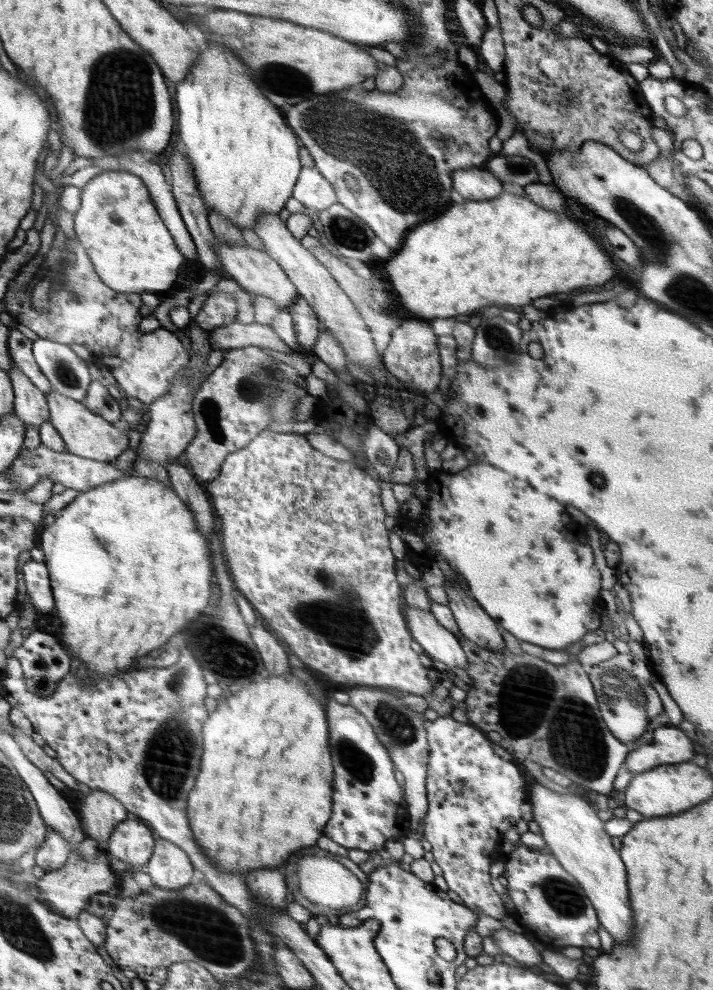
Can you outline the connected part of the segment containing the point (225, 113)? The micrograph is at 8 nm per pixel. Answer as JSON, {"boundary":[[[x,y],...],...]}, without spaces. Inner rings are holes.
{"boundary":[[[208,42],[206,50],[200,50],[200,56],[195,59],[193,67],[189,70],[186,78],[176,85],[176,106],[178,106],[179,134],[180,142],[184,145],[183,153],[192,165],[194,176],[197,182],[198,192],[201,194],[205,207],[208,211],[213,210],[219,212],[222,216],[227,216],[227,219],[232,222],[232,225],[238,229],[254,229],[256,220],[264,212],[278,214],[284,206],[286,200],[294,196],[292,190],[295,190],[295,184],[299,180],[298,174],[303,170],[302,164],[298,162],[298,138],[297,133],[287,124],[287,119],[284,117],[283,109],[275,105],[272,101],[266,100],[264,95],[256,88],[256,84],[250,78],[250,68],[247,68],[246,63],[238,58],[234,58],[232,54],[228,54],[217,42]]]}

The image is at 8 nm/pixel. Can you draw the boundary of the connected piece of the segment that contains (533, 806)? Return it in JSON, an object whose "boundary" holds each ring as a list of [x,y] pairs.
{"boundary":[[[540,783],[529,789],[529,804],[533,820],[540,826],[543,840],[559,863],[575,877],[588,892],[592,904],[596,904],[600,924],[604,924],[616,943],[628,942],[632,936],[632,910],[626,888],[626,865],[610,842],[610,835],[604,832],[604,823],[594,808],[586,804],[578,794],[560,794]]]}

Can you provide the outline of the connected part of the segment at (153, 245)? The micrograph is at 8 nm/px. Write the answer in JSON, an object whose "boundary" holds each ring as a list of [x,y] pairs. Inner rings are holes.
{"boundary":[[[126,170],[103,171],[81,189],[80,208],[74,214],[77,240],[92,252],[96,272],[104,276],[104,284],[117,292],[170,293],[172,282],[186,262],[154,206],[143,180]]]}

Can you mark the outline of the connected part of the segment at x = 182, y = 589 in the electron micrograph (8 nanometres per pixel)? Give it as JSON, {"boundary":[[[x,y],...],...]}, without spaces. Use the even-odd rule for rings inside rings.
{"boundary":[[[127,475],[120,480],[94,487],[91,491],[81,492],[73,502],[71,501],[68,506],[56,512],[56,517],[53,524],[42,525],[38,546],[45,553],[44,563],[51,575],[55,610],[61,631],[59,641],[67,652],[80,660],[87,672],[91,670],[91,672],[97,672],[101,676],[115,676],[121,672],[128,672],[133,667],[136,668],[134,665],[136,658],[147,657],[152,650],[162,648],[178,630],[184,630],[209,606],[212,580],[214,580],[212,553],[210,553],[210,547],[206,548],[208,546],[206,535],[203,531],[198,532],[200,529],[198,529],[198,519],[196,519],[195,512],[189,508],[187,503],[184,503],[184,500],[171,485],[146,476]]]}

